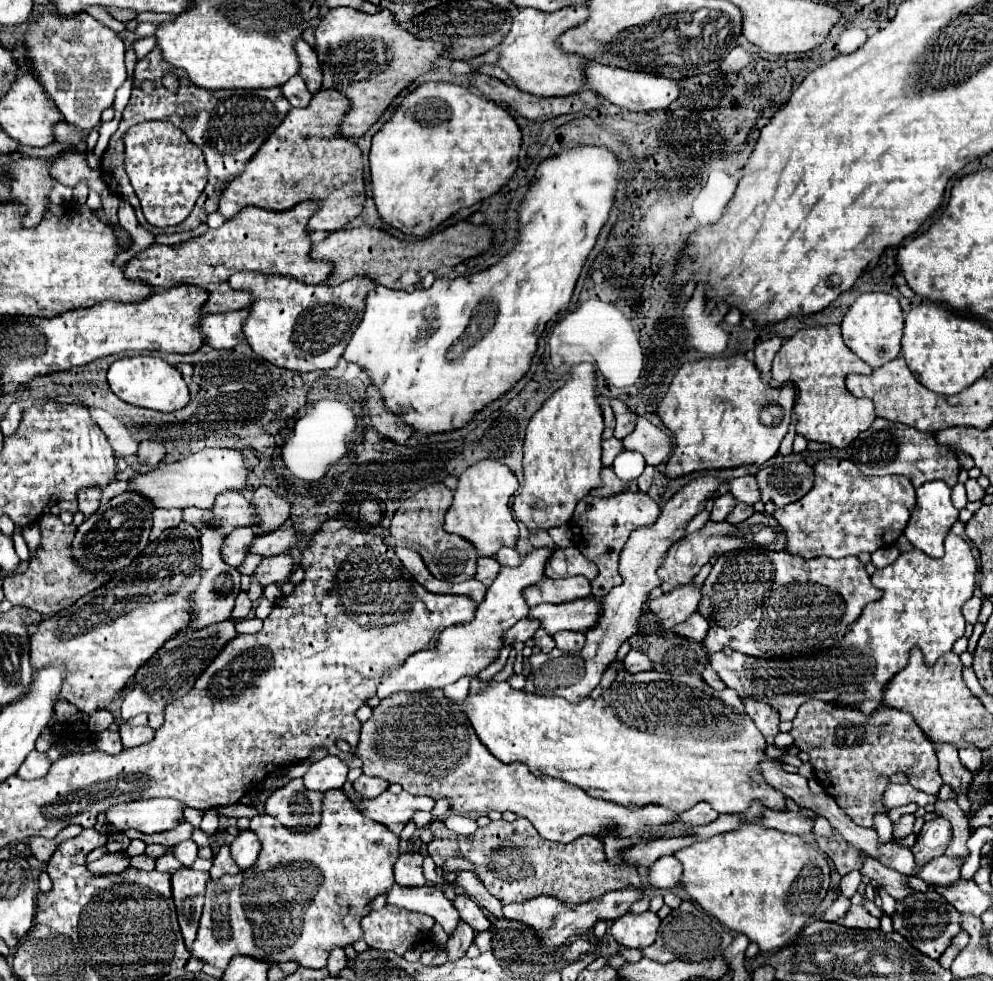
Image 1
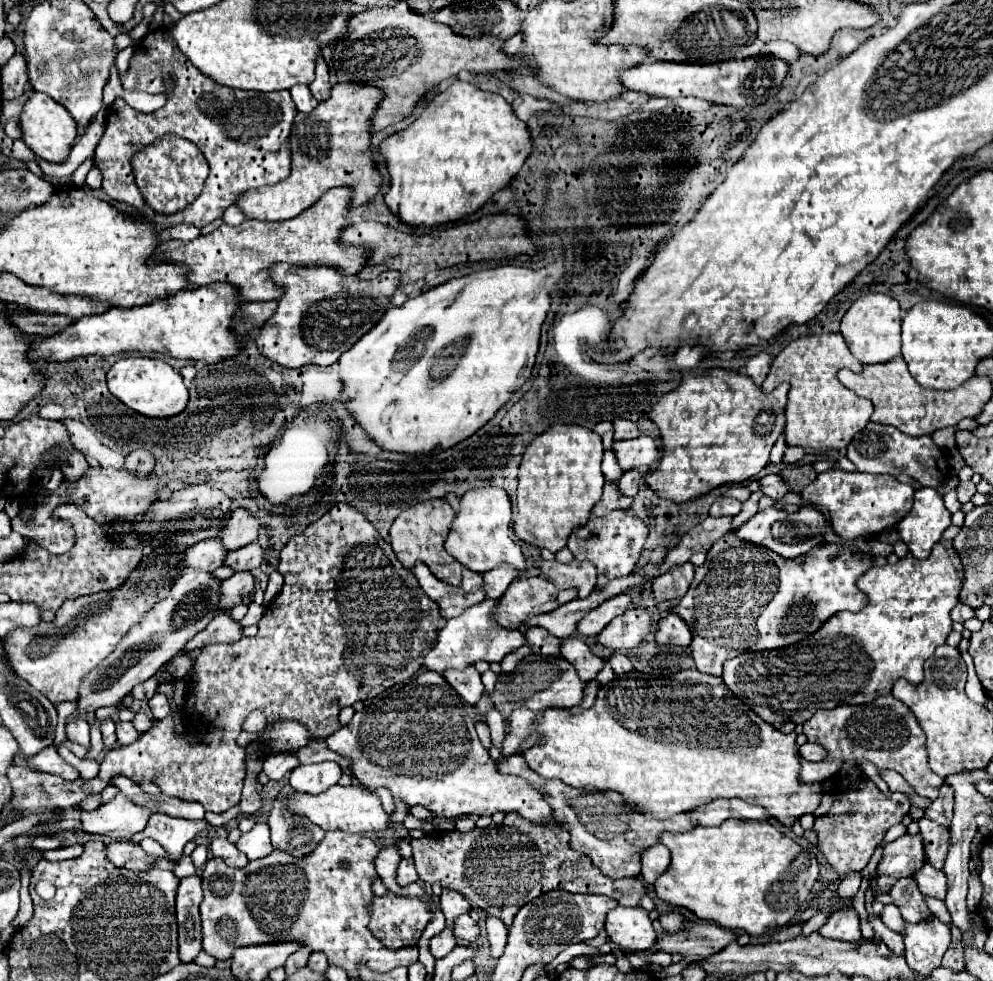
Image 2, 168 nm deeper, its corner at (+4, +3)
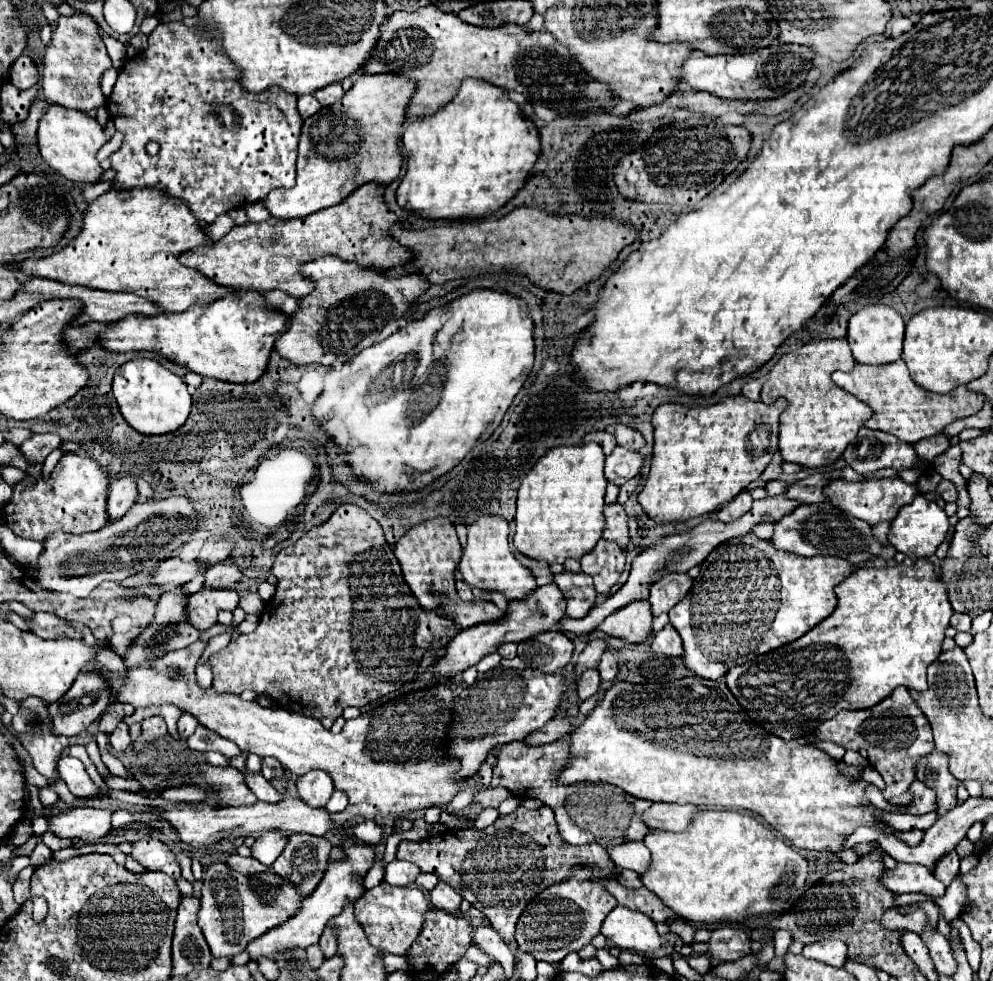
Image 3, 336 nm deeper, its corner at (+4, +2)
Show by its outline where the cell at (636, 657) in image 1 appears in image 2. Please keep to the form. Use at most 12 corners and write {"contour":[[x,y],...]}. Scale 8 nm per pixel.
{"contour":[[614,652],[608,658],[616,676],[630,672],[632,660],[626,654]]}

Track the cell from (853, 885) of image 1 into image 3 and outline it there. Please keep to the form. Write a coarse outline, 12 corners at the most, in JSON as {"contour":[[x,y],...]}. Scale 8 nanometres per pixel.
{"contour":[[789,931],[774,933],[775,956],[784,956],[792,944]]}

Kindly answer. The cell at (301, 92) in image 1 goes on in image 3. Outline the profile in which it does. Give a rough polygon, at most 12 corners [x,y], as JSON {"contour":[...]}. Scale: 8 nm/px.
{"contour":[[314,95],[298,97],[298,113],[302,119],[320,111]]}

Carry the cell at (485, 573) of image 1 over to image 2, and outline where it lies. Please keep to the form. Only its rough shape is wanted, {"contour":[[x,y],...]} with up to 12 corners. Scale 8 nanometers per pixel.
{"contour":[[462,570],[462,588],[466,592],[482,588],[482,574]]}

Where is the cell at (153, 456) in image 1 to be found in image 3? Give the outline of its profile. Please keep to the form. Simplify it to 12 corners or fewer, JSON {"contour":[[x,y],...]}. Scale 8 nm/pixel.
{"contour":[[136,477],[110,483],[108,521],[124,517],[136,501]]}

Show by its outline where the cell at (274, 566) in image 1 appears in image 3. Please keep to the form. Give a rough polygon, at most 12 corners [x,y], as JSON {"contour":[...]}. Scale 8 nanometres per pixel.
{"contour":[[202,589],[188,597],[188,623],[204,631],[220,611],[234,611],[240,595]]}

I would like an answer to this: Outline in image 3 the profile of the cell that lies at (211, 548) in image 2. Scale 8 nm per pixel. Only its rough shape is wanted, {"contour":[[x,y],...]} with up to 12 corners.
{"contour":[[162,561],[150,585],[172,591],[204,567],[196,561]]}

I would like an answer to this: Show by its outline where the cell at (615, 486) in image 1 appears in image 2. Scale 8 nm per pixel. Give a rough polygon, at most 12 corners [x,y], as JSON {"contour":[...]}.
{"contour":[[616,482],[604,484],[596,516],[630,508],[634,498],[620,494]]}

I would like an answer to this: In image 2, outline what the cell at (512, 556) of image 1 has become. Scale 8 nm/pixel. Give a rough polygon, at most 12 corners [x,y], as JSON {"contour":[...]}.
{"contour":[[510,564],[484,572],[484,592],[502,596],[520,576]]}

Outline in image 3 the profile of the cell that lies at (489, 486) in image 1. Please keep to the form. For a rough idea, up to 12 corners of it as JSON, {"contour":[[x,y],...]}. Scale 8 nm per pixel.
{"contour":[[506,519],[468,527],[464,581],[524,601],[538,585],[512,555]]}

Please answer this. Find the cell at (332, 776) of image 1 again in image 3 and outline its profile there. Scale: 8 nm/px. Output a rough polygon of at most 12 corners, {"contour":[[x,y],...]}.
{"contour":[[324,771],[298,779],[306,805],[324,807],[334,791]]}

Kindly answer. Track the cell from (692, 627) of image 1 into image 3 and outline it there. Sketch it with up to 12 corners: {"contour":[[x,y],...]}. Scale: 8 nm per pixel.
{"contour":[[672,625],[652,639],[652,651],[666,657],[682,655],[682,639]]}

